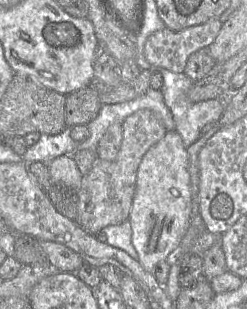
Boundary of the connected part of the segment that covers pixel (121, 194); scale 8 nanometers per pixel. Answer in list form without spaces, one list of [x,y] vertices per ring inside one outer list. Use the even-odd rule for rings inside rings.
[[[149,109],[129,115],[122,123],[123,138],[114,161],[97,158],[91,171],[83,176],[78,194],[77,224],[86,232],[96,235],[109,225],[129,220],[139,165],[146,152],[167,133],[159,118]]]

